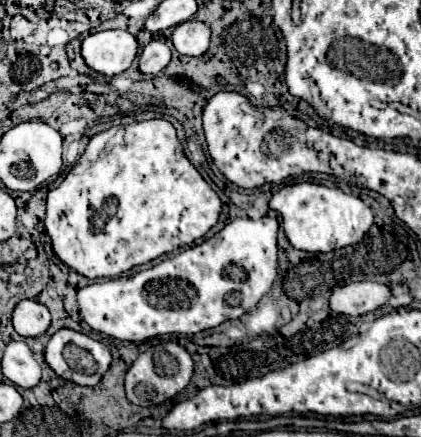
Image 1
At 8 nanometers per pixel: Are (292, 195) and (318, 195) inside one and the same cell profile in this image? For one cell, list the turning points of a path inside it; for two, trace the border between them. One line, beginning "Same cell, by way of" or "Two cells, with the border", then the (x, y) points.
Same cell, by way of (305, 193)

